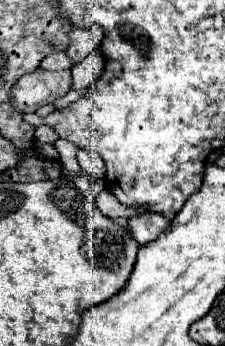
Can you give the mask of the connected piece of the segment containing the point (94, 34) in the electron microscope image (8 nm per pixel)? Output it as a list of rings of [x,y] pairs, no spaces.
[[[91,26],[91,28],[73,28],[73,32],[69,34],[71,38],[71,46],[67,48],[67,54],[71,58],[73,64],[81,62],[91,50],[101,46],[103,40],[103,28],[101,26]]]

